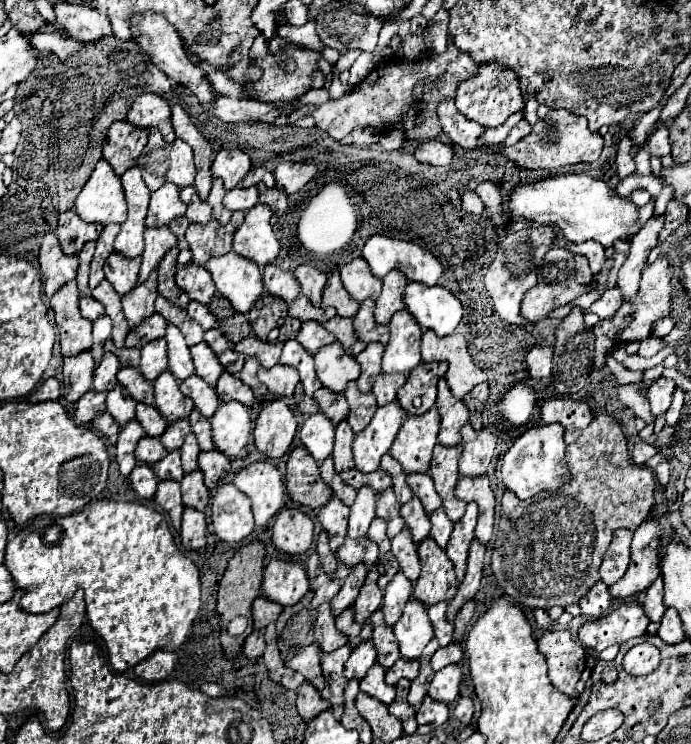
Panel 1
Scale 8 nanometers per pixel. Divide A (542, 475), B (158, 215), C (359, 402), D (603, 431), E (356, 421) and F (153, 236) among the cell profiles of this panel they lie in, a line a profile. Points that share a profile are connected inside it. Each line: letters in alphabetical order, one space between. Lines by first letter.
A
B
C E
D
F

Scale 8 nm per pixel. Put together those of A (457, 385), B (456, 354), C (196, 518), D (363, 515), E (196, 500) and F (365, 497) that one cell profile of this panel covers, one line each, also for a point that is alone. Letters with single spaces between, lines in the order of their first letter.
A B
C
D F
E

